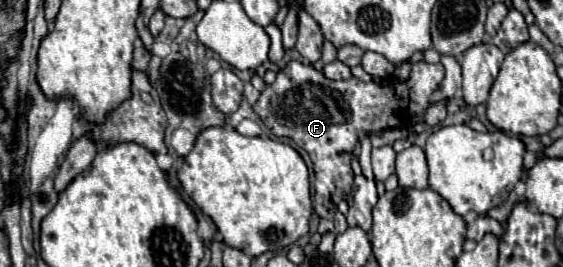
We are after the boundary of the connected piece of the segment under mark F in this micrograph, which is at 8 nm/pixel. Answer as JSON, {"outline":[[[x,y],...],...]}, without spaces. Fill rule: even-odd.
{"outline":[[[294,60],[288,62],[276,76],[276,82],[266,86],[266,90],[260,94],[260,100],[254,104],[256,114],[264,120],[264,124],[274,132],[274,136],[286,136],[294,140],[300,148],[304,148],[312,162],[314,162],[314,188],[316,188],[316,214],[320,218],[334,218],[336,206],[342,198],[350,194],[350,186],[354,180],[352,168],[350,168],[350,158],[352,150],[362,134],[362,130],[386,130],[386,128],[408,128],[414,116],[424,116],[424,122],[428,126],[438,126],[440,122],[446,120],[448,116],[448,100],[440,100],[436,104],[430,102],[430,96],[440,88],[444,80],[444,66],[442,64],[428,64],[428,62],[418,62],[412,64],[410,76],[404,80],[404,86],[398,88],[388,80],[382,80],[380,84],[370,80],[364,82],[360,78],[350,78],[350,80],[326,80],[322,74],[314,74],[312,66],[304,66],[302,62]]]}

